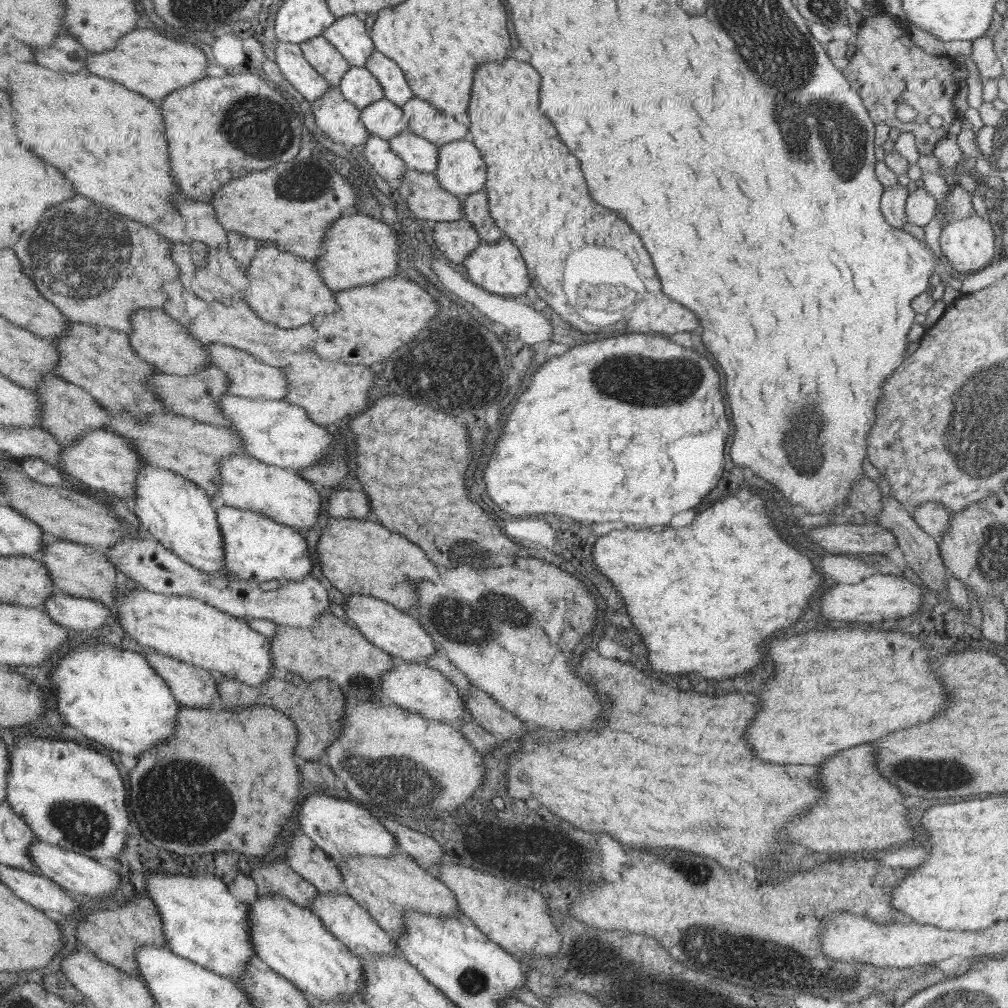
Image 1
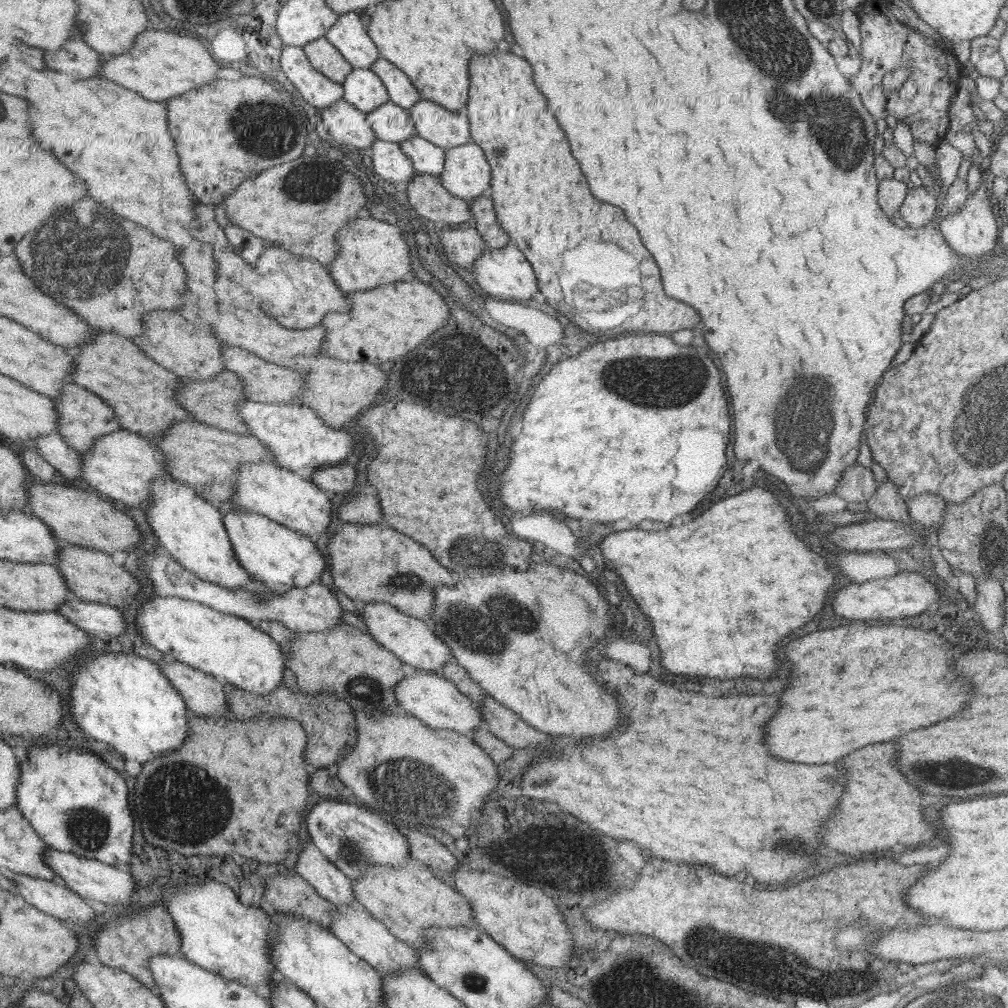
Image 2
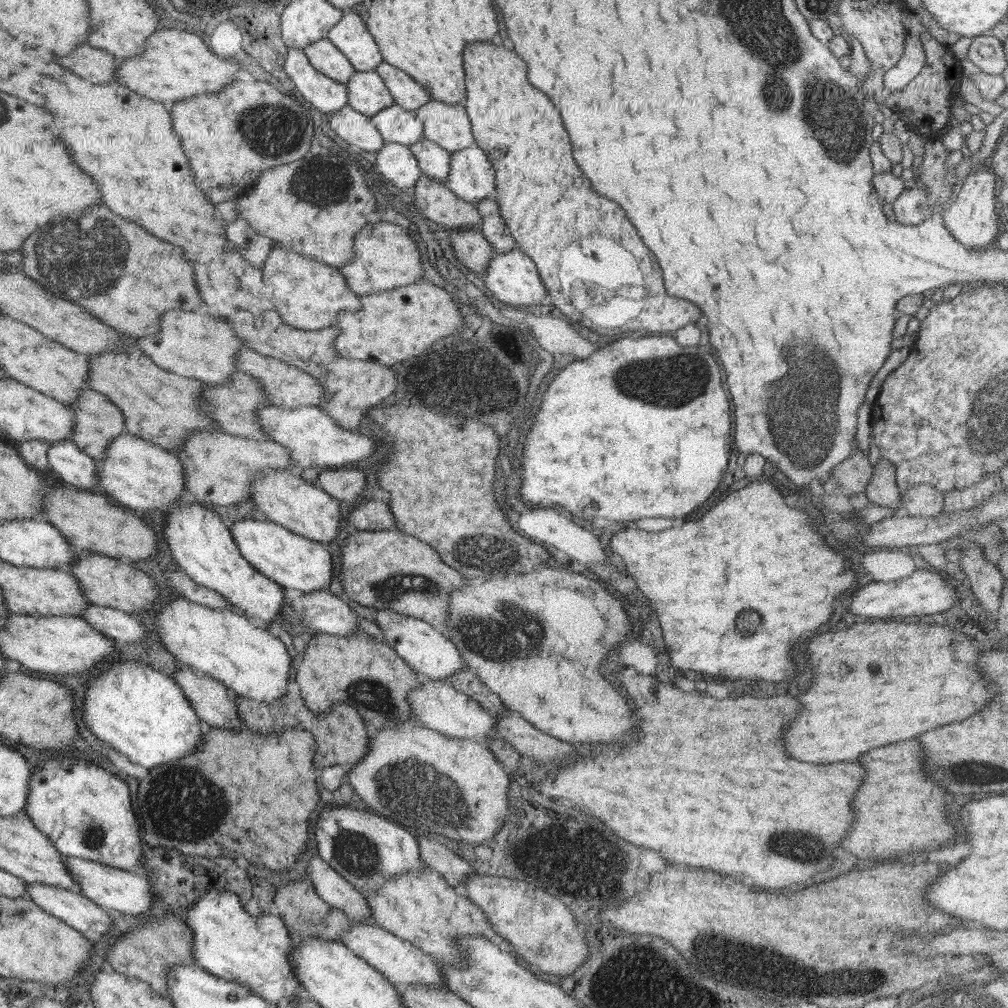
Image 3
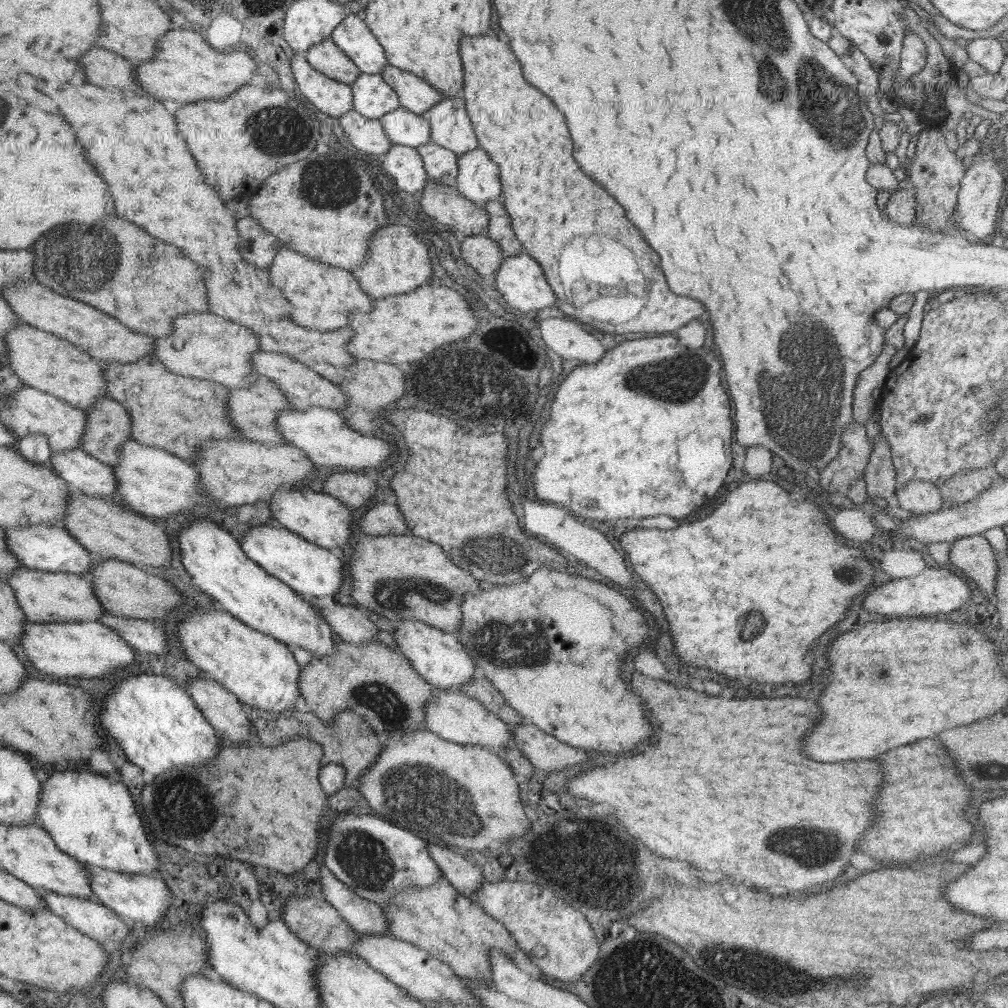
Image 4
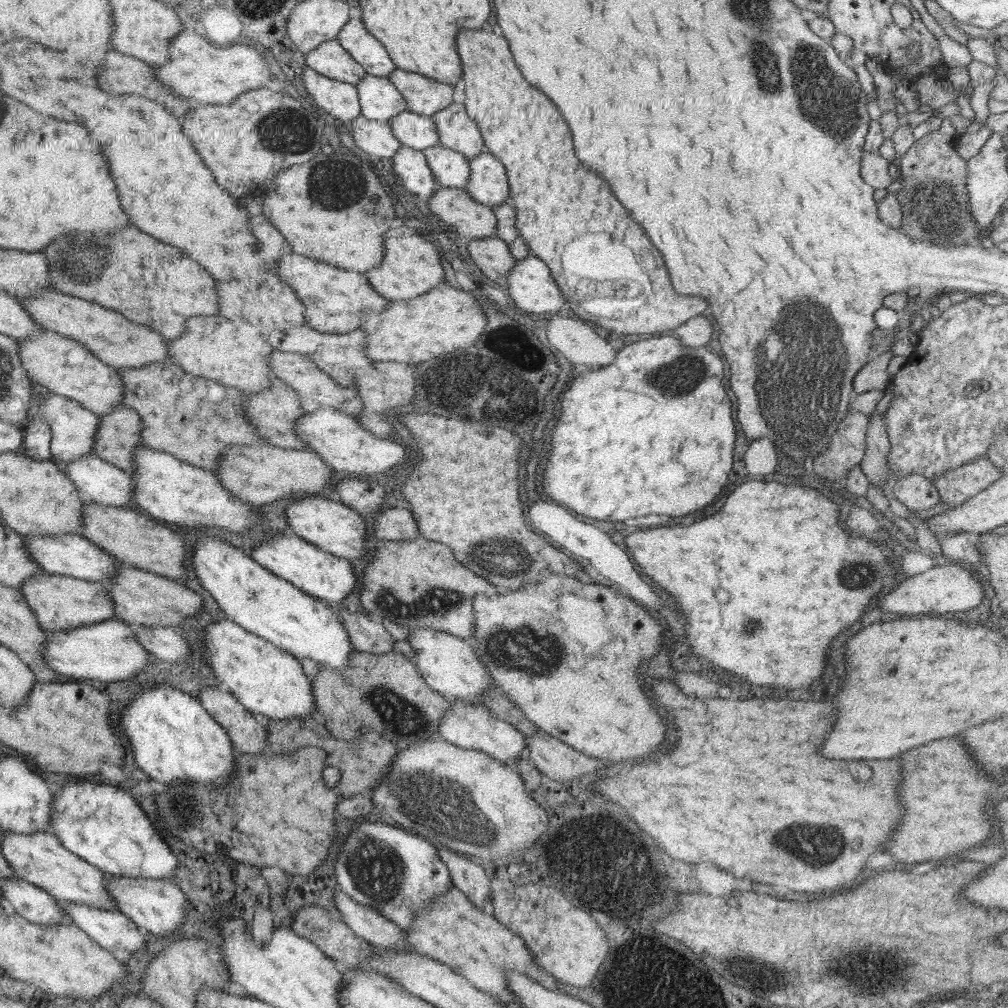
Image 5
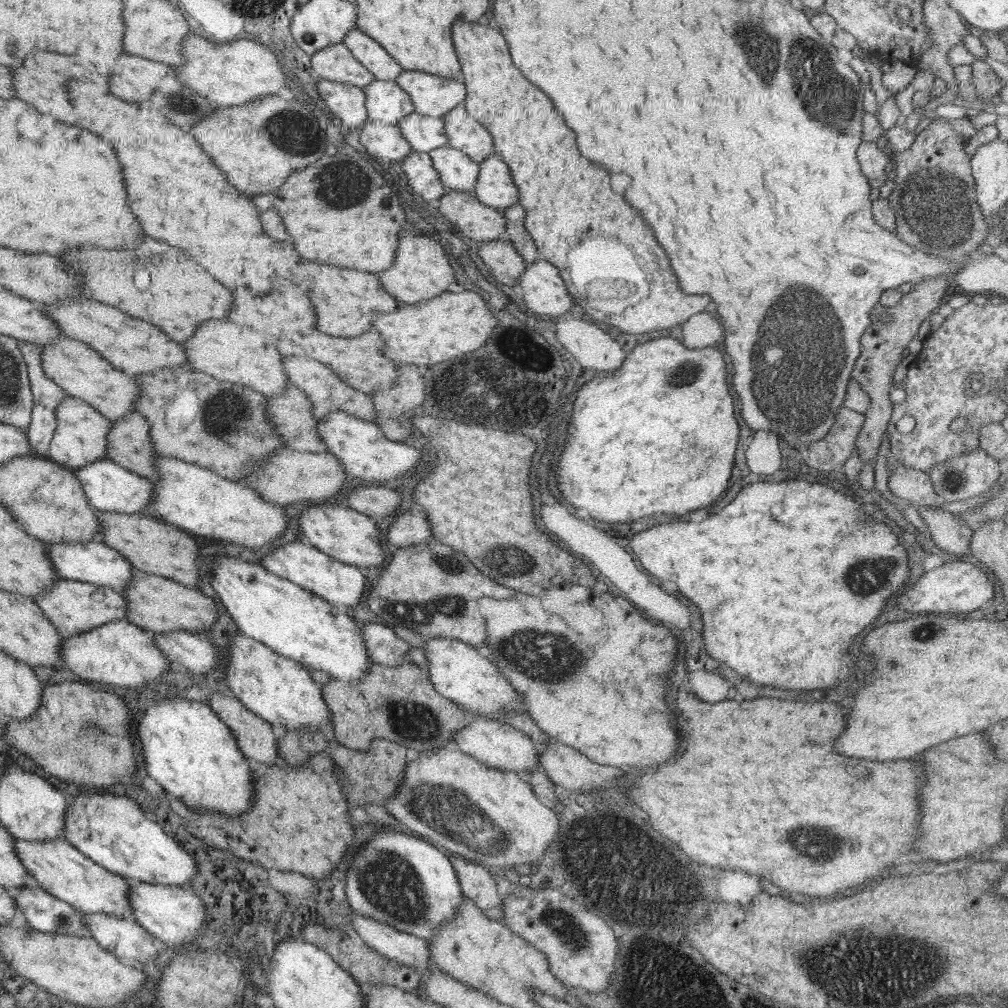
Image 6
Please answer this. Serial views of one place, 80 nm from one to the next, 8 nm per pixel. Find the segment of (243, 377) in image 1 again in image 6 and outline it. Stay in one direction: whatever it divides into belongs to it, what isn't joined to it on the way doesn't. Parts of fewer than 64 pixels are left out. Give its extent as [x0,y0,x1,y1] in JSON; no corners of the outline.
[282,357,375,422]

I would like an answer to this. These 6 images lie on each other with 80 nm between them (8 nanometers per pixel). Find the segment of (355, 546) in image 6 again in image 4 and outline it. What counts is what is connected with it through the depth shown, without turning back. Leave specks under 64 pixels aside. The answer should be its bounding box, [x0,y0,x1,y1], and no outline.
[265,486,354,553]

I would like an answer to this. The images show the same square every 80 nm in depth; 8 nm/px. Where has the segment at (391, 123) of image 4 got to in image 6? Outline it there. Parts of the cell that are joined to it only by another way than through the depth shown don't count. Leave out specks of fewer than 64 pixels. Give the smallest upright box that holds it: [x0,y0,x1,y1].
[397,112,446,153]

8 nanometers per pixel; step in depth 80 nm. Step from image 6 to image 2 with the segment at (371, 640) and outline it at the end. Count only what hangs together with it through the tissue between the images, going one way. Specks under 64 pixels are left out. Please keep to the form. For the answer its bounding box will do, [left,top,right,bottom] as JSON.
[140,548,343,633]

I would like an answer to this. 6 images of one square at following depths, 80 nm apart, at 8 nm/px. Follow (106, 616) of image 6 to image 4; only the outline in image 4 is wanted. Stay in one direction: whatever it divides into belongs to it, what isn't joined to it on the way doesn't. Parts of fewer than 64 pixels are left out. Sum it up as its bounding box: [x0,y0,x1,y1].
[5,567,102,623]

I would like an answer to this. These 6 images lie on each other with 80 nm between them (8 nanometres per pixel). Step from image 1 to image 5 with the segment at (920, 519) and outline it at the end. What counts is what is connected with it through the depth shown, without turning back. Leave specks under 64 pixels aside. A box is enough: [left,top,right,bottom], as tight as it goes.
[892,474,940,510]

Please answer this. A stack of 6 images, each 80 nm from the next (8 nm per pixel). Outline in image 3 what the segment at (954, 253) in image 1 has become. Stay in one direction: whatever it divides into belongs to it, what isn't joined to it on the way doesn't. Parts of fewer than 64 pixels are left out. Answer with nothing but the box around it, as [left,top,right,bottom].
[942,163,998,250]

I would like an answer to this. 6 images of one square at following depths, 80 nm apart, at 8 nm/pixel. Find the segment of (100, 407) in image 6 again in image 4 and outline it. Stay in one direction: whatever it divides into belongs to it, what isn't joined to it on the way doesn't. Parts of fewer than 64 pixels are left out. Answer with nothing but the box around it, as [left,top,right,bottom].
[3,322,107,410]

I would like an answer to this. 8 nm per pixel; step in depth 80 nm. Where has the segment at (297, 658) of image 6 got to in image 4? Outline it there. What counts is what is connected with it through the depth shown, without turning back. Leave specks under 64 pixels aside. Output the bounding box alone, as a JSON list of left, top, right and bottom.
[177,517,337,657]

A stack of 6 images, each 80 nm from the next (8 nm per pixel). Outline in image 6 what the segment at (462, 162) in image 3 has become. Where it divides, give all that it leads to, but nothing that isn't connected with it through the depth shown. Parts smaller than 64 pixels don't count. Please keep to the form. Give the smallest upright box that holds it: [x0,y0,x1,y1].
[472,153,517,210]

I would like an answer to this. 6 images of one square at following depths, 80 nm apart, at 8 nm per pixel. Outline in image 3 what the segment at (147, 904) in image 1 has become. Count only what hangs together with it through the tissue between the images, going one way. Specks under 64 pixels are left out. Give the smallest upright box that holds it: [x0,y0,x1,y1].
[107,914,195,998]

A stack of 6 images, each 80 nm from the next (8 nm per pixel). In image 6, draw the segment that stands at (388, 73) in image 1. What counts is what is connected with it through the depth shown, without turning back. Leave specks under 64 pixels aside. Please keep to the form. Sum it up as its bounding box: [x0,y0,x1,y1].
[394,69,466,117]

